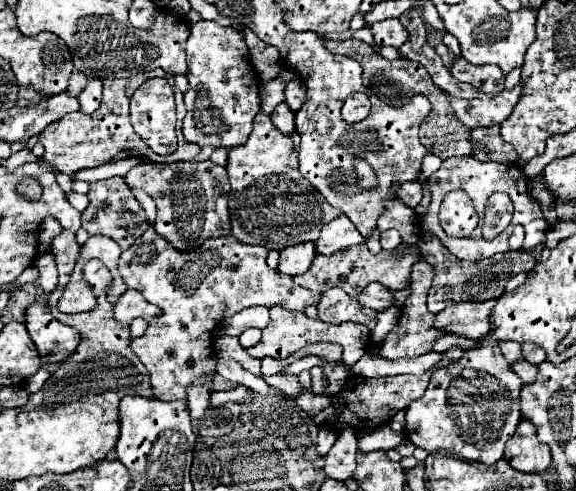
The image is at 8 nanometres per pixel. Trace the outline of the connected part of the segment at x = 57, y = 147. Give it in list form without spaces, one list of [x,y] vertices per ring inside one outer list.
[[[156,69],[152,73],[138,73],[130,79],[104,79],[104,93],[102,93],[102,105],[92,113],[92,115],[84,115],[80,111],[76,113],[66,113],[60,121],[50,123],[40,135],[38,141],[44,145],[44,159],[48,163],[52,163],[58,171],[72,175],[78,169],[86,169],[86,167],[98,167],[104,165],[108,161],[118,161],[118,159],[126,159],[126,157],[146,157],[150,161],[158,161],[158,163],[166,163],[166,161],[178,161],[178,159],[194,159],[200,155],[200,147],[196,147],[194,143],[188,143],[184,139],[180,139],[178,149],[172,155],[154,155],[154,151],[142,143],[142,139],[134,133],[132,123],[130,123],[130,113],[128,113],[128,101],[132,97],[132,93],[138,89],[138,85],[142,85],[146,79],[150,77],[166,77],[170,81],[170,85],[174,87],[174,75],[168,75],[162,69]]]

